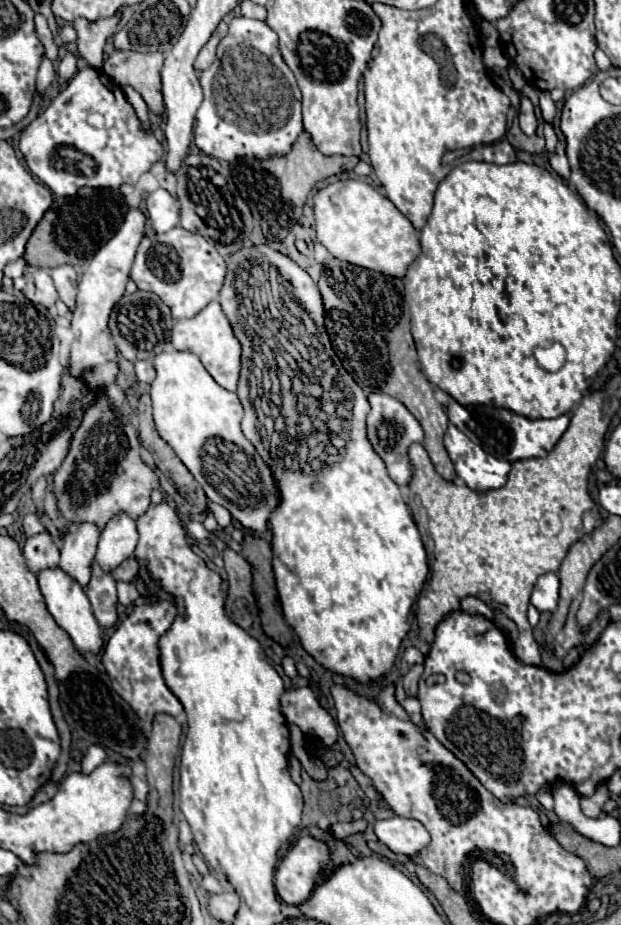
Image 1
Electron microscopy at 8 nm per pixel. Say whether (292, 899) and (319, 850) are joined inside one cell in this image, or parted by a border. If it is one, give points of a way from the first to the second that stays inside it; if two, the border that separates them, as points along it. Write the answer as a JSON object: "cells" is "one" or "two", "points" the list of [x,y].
{"cells":"one","points":[[307,874]]}

